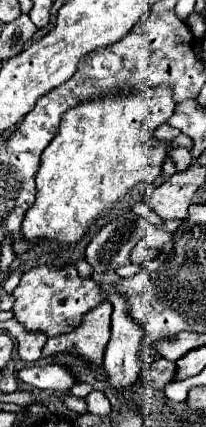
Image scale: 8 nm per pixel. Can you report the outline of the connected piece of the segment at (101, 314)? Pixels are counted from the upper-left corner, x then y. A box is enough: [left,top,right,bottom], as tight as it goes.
[42,300,112,366]

